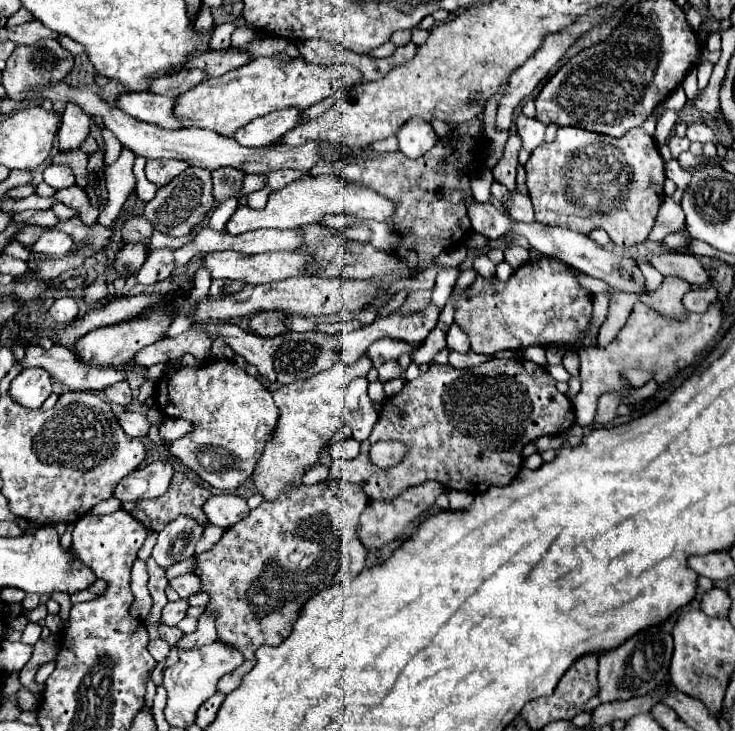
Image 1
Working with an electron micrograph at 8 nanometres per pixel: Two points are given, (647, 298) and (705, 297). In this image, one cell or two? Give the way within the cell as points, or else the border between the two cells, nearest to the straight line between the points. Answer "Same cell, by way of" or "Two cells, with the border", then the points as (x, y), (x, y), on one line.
Two cells, with the border (688, 312), (685, 309), (685, 306), (683, 305), (683, 297), (685, 296), (685, 293), (688, 293), (693, 287)

